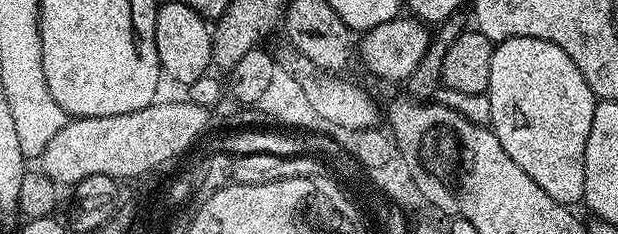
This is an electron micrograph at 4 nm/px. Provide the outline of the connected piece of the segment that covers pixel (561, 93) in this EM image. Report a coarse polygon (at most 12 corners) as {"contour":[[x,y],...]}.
{"contour":[[553,43],[495,45],[501,147],[578,206],[597,98]]}

